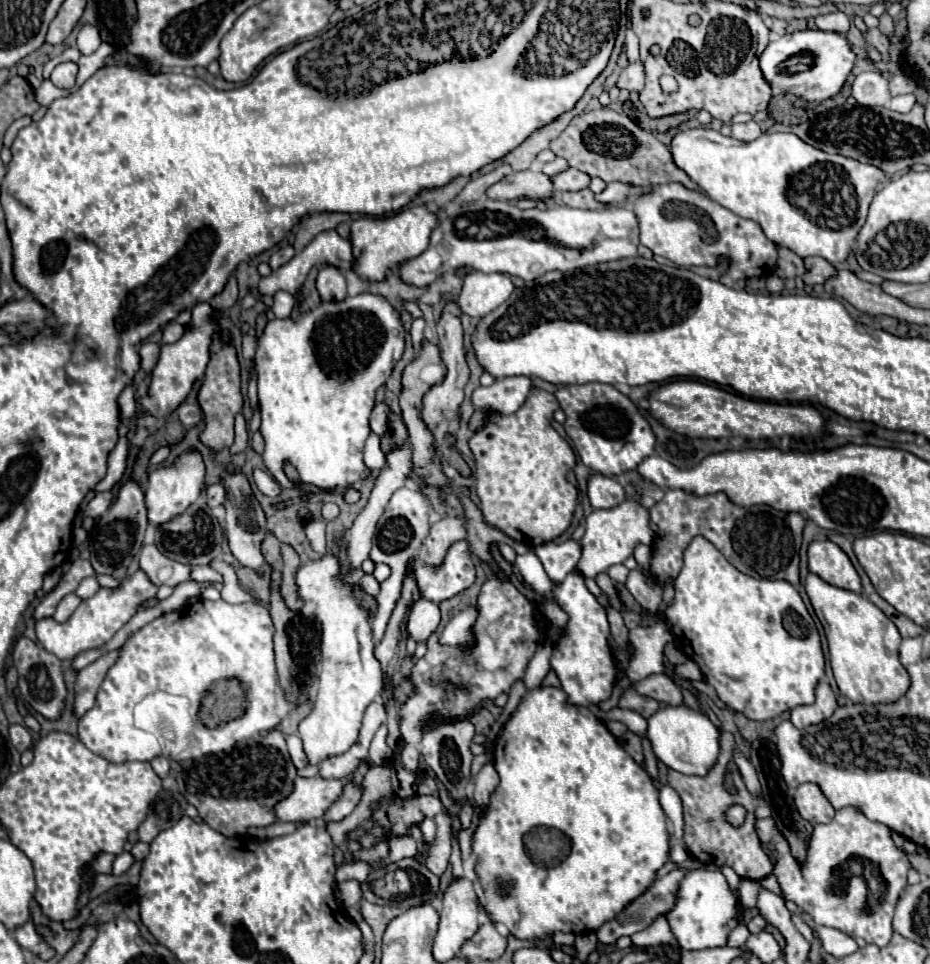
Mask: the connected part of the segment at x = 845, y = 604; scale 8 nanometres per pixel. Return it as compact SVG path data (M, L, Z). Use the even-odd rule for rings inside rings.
M814 573L806 577L806 593L824 627L830 665L840 693L854 703L866 705L888 703L902 697L910 687L910 677L898 661L898 647L902 641L898 627L864 595L838 589Z

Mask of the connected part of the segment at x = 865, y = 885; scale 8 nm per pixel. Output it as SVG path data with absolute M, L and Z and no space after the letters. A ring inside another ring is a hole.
M852 807L838 811L830 823L814 827L804 867L792 859L788 843L782 839L772 819L758 819L756 831L764 845L776 849L778 859L774 875L780 881L784 897L794 901L801 912L814 919L814 923L848 931L850 937L862 937L866 943L878 947L890 943L894 933L892 915L896 901L906 887L910 863L908 857L896 849L886 825L866 819ZM872 875L880 881L874 887L870 887ZM872 889L876 891L872 893Z

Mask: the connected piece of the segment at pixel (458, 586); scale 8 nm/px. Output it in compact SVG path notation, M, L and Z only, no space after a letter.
M466 539L456 541L450 545L442 565L416 565L416 583L424 599L440 603L474 583L476 571L468 547Z

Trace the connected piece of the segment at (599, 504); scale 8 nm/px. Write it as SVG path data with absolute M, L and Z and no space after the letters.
M594 473L588 479L588 499L596 509L610 509L626 499L622 485L614 479L604 479L604 475Z

